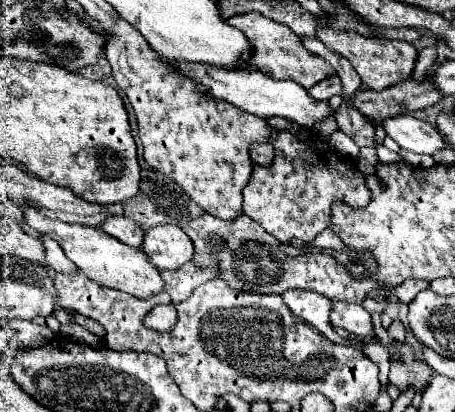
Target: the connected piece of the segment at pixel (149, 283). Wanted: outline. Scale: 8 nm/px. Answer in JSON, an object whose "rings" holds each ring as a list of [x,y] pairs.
{"rings":[[[24,205],[22,207],[24,219],[26,223],[44,233],[50,235],[54,241],[60,243],[60,247],[64,249],[66,257],[76,263],[76,267],[94,283],[102,285],[102,287],[110,287],[110,289],[118,289],[124,293],[130,293],[134,297],[146,299],[152,297],[156,293],[160,293],[164,289],[164,281],[160,277],[160,271],[156,267],[152,267],[152,263],[148,263],[148,255],[144,255],[144,251],[140,249],[132,249],[124,243],[120,243],[118,239],[112,239],[108,233],[104,233],[102,229],[94,229],[94,227],[86,227],[86,225],[68,225],[62,221],[52,221],[44,215],[40,215],[40,211],[32,205]]]}

